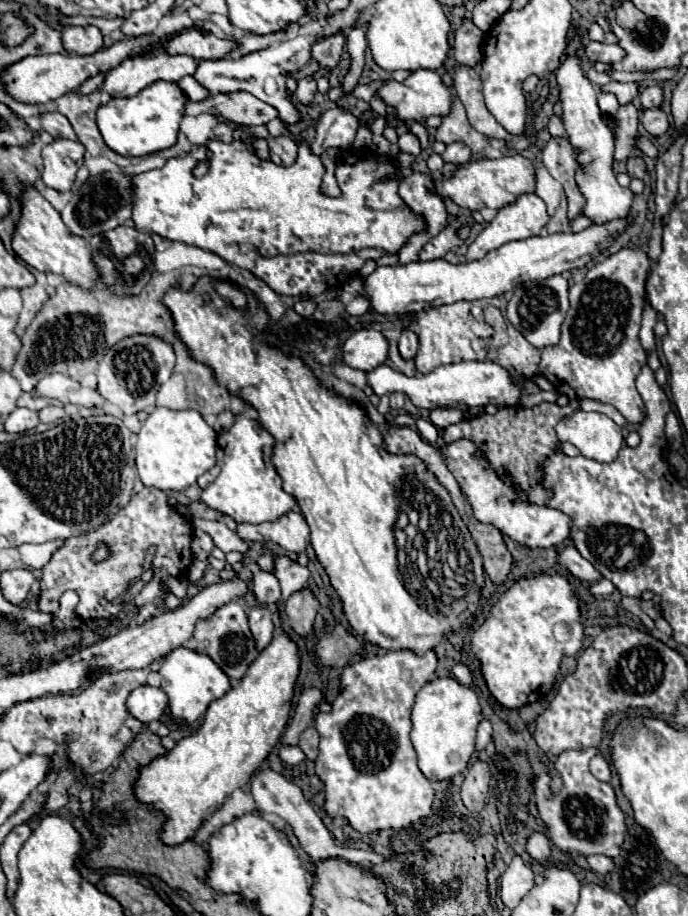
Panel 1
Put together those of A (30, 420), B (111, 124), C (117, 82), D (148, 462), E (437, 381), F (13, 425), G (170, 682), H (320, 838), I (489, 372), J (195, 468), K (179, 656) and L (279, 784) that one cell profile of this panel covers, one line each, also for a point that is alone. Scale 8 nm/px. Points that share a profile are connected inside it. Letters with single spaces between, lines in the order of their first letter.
A F
B
C
D J
E I
G K
H L

